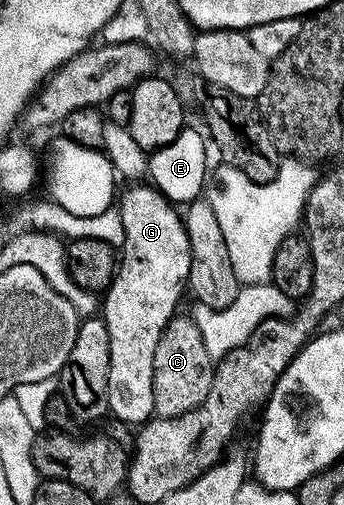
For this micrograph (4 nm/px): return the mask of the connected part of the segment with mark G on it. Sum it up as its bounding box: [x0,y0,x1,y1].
[103,183,191,427]

